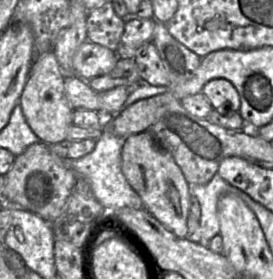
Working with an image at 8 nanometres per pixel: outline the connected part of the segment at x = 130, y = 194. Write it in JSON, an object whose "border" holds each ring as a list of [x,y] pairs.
{"border":[[[109,131],[95,141],[94,150],[79,158],[69,161],[69,167],[78,177],[86,179],[97,200],[102,204],[105,211],[112,211],[123,207],[143,209],[143,202],[136,191],[126,180],[121,168],[121,152],[124,137],[119,137]]]}

